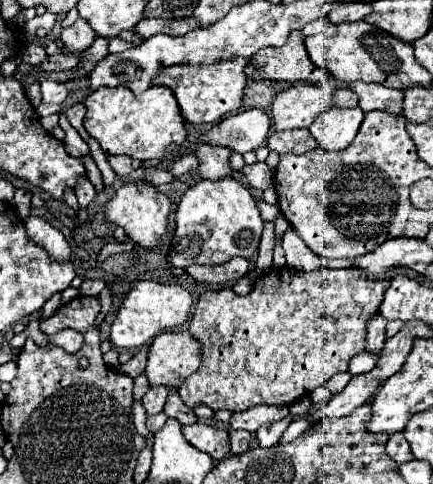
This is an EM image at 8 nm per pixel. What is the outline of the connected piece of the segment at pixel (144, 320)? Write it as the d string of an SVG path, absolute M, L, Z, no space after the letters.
M148 279L136 281L118 309L118 315L110 329L110 341L118 349L138 349L142 345L148 345L158 333L170 331L186 323L190 307L192 307L192 295L180 285L162 285Z

